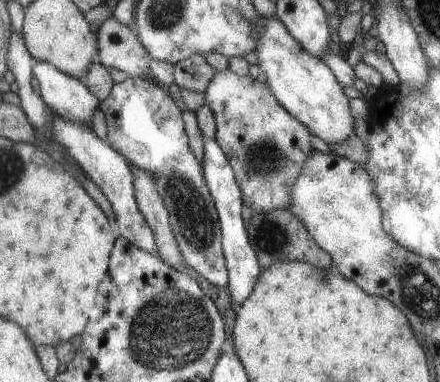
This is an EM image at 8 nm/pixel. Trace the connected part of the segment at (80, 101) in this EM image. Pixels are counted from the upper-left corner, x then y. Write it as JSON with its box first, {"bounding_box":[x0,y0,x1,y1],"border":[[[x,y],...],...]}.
{"bounding_box":[34,59,101,124],"border":[[[37,59],[34,77],[40,84],[45,103],[63,118],[91,124],[95,110],[101,110],[101,100],[87,88],[83,80],[61,72],[57,66]]]}

